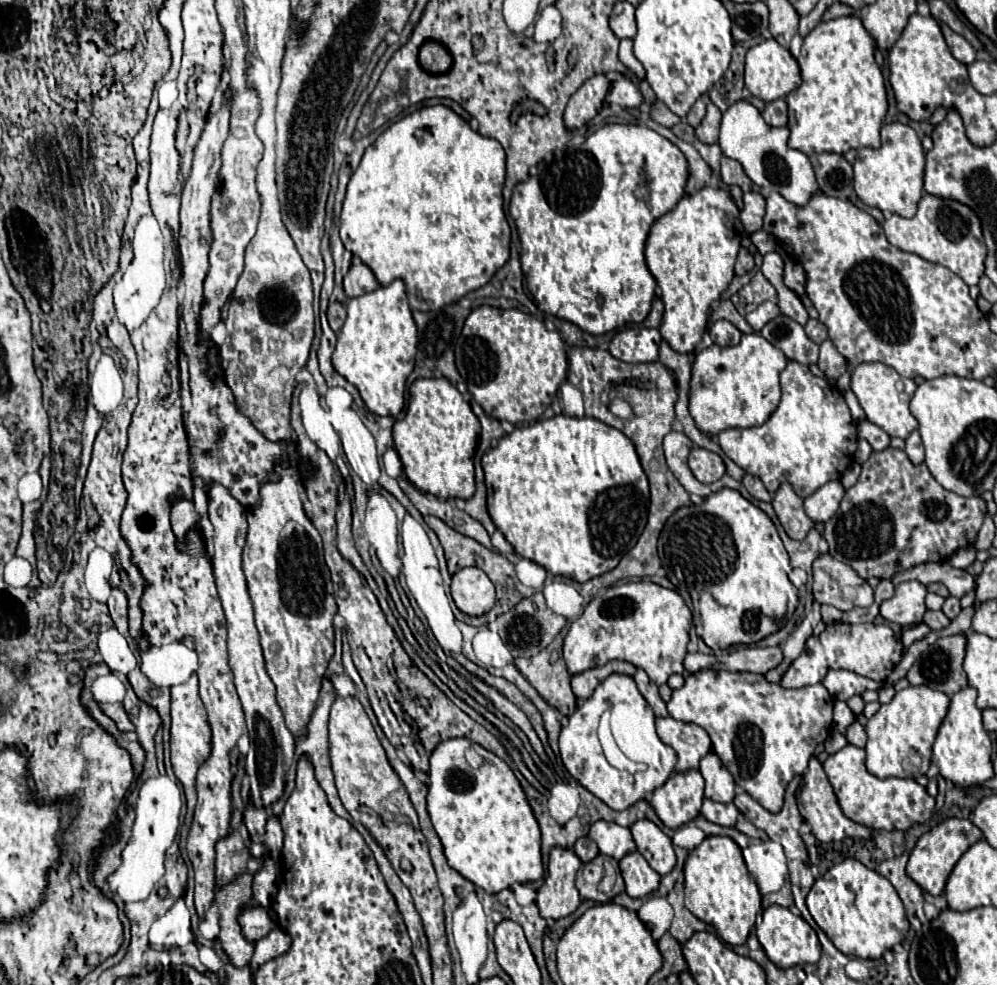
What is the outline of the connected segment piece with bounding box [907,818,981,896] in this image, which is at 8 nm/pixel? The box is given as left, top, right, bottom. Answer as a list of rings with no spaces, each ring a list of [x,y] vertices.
[[[949,818],[949,820],[941,822],[941,824],[937,824],[933,830],[925,832],[917,840],[917,844],[915,844],[915,848],[913,848],[911,856],[909,856],[909,862],[907,862],[907,876],[913,878],[929,894],[933,894],[933,896],[943,894],[947,878],[949,878],[953,866],[963,856],[963,852],[971,844],[975,844],[977,840],[981,840],[981,830],[975,828],[969,820]]]

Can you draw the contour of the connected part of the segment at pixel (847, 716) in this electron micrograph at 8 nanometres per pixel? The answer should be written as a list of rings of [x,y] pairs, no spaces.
[[[835,702],[833,706],[833,728],[839,732],[845,732],[845,728],[853,722],[853,712],[845,702]]]

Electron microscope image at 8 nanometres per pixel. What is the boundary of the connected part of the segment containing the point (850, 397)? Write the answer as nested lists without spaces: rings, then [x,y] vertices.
[[[847,390],[844,393],[845,402],[851,412],[853,420],[856,422],[863,421],[866,419],[866,415],[861,408],[855,394],[851,390]]]

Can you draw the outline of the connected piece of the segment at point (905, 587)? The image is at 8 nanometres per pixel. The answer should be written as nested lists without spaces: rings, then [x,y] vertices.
[[[917,580],[897,584],[893,598],[881,604],[881,616],[899,626],[917,624],[925,614],[925,594],[927,586]]]

